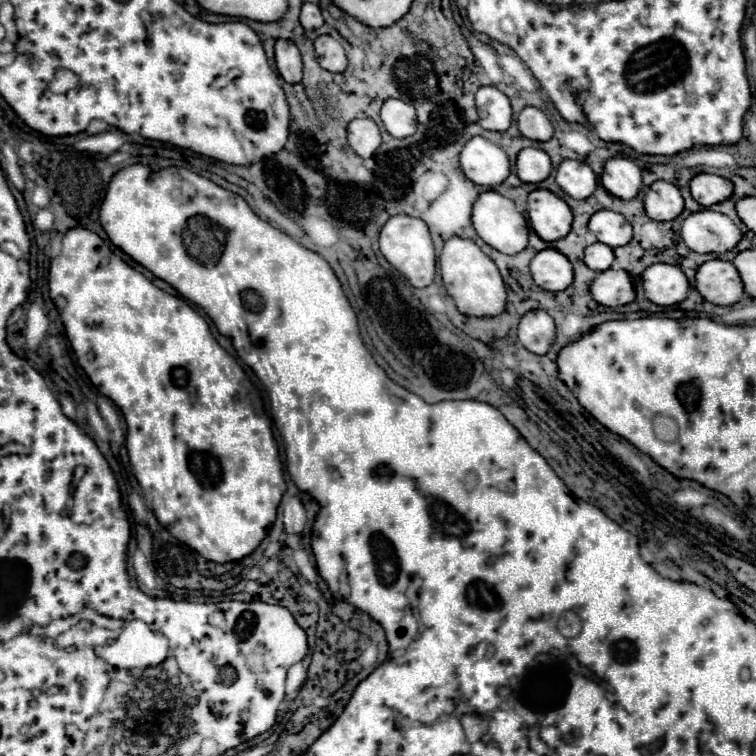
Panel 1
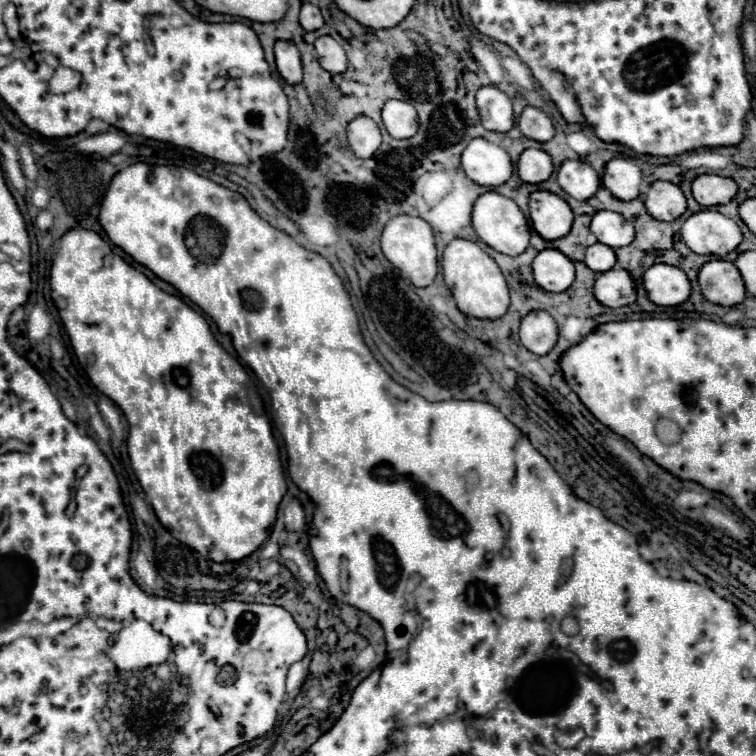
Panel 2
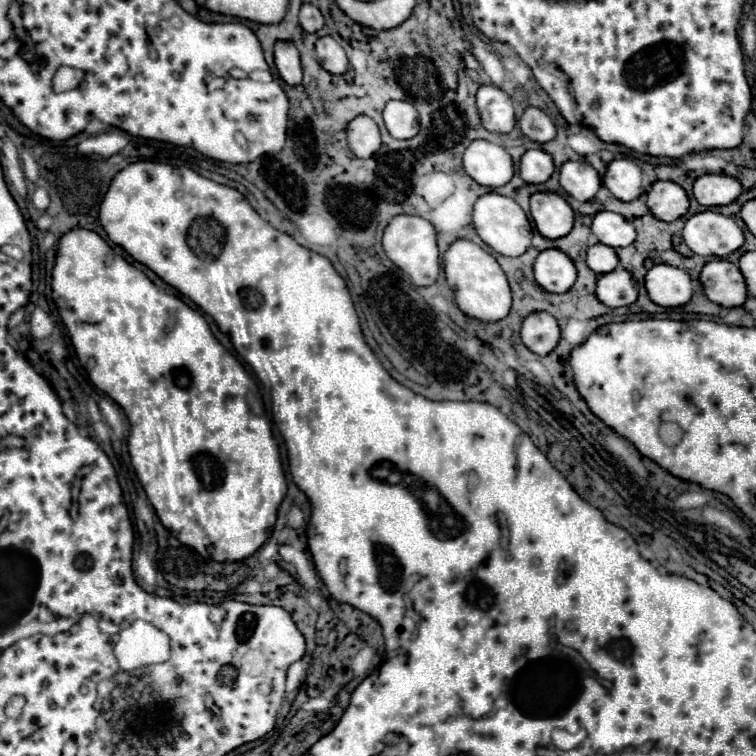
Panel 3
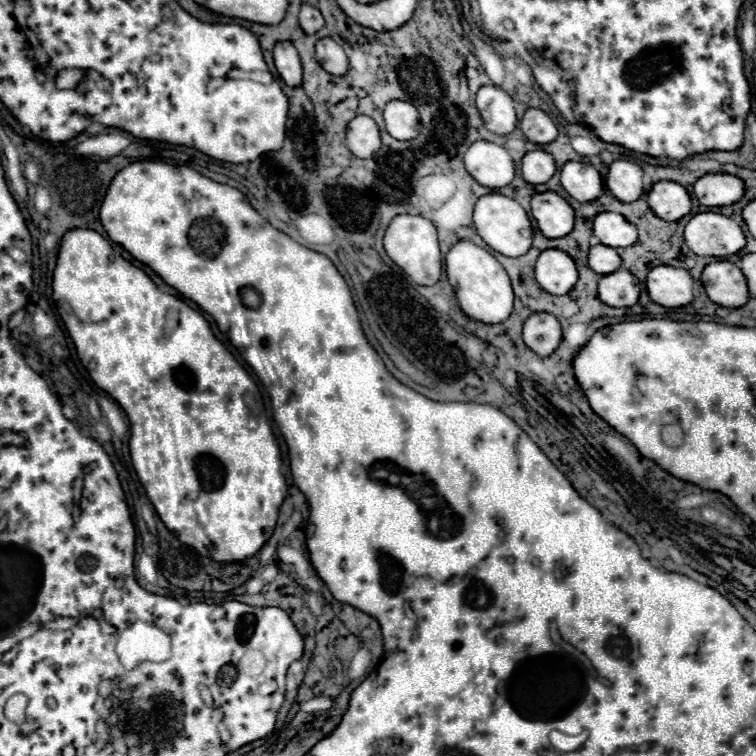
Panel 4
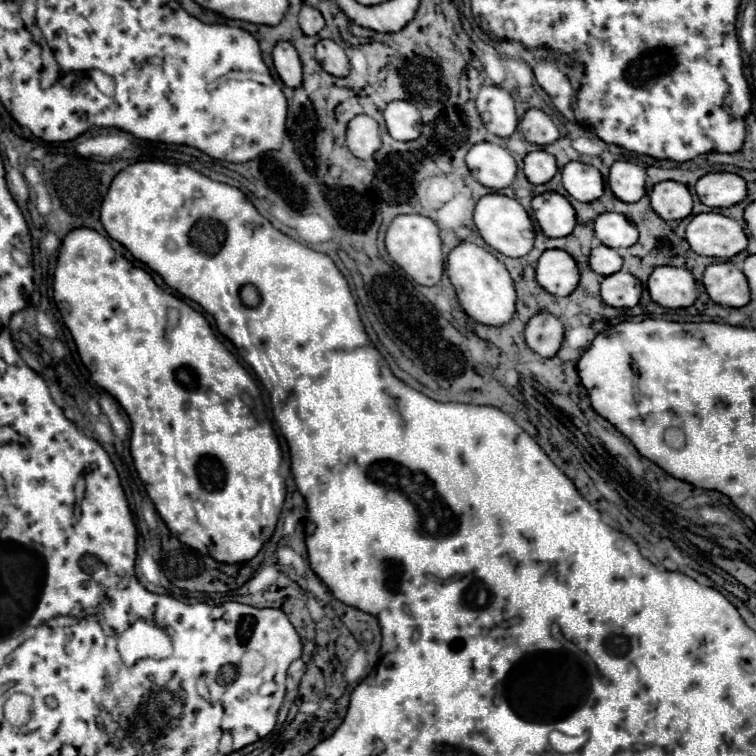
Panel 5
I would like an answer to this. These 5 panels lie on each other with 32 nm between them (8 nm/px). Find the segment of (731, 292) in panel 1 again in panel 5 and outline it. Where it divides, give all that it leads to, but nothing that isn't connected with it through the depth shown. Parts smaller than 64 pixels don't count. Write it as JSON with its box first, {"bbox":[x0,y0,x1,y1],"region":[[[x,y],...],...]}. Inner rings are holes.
{"bbox":[702,262,750,308],"region":[[[720,262],[708,266],[702,282],[706,286],[706,292],[716,304],[740,308],[750,302],[748,280],[742,274],[742,270],[732,262]]]}

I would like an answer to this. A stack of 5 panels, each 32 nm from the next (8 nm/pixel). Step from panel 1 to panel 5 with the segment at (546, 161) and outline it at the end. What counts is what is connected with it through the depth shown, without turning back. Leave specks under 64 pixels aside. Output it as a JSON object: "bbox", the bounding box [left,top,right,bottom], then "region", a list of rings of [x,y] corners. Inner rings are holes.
{"bbox":[524,150,558,184],"region":[[[544,150],[530,152],[524,158],[524,174],[532,184],[546,184],[558,172],[556,158]]]}

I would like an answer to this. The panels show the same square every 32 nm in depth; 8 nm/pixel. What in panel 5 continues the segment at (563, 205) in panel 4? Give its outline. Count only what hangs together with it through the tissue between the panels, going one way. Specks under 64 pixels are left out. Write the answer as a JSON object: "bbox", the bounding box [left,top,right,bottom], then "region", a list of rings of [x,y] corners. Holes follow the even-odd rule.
{"bbox":[532,192,576,238],"region":[[[544,192],[532,200],[534,216],[550,238],[562,238],[568,236],[576,226],[576,212],[572,204],[556,194],[556,192]]]}

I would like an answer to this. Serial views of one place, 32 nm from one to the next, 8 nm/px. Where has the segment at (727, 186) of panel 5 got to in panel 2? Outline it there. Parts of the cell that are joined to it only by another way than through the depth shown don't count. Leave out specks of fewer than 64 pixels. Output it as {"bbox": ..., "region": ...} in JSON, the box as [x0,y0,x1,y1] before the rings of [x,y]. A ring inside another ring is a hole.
{"bbox":[692,174,738,206],"region":[[[702,174],[692,182],[692,194],[702,206],[728,204],[738,194],[738,184],[732,178]]]}

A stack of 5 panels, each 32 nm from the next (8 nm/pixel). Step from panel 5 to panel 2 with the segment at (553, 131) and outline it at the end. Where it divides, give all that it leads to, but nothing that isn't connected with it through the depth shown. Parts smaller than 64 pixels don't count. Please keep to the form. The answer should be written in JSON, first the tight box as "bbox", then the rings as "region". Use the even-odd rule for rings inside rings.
{"bbox":[518,106,554,142],"region":[[[534,106],[524,108],[522,116],[518,118],[518,126],[520,126],[522,134],[530,140],[548,142],[554,138],[554,126],[540,108],[534,108]]]}

